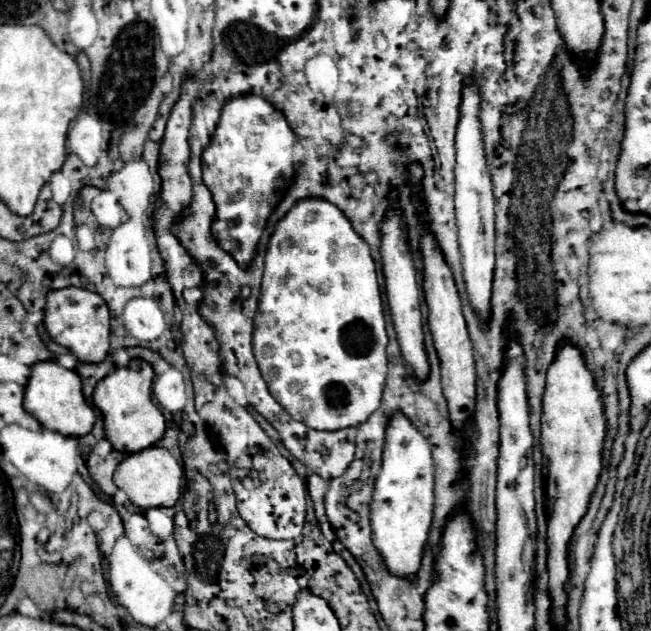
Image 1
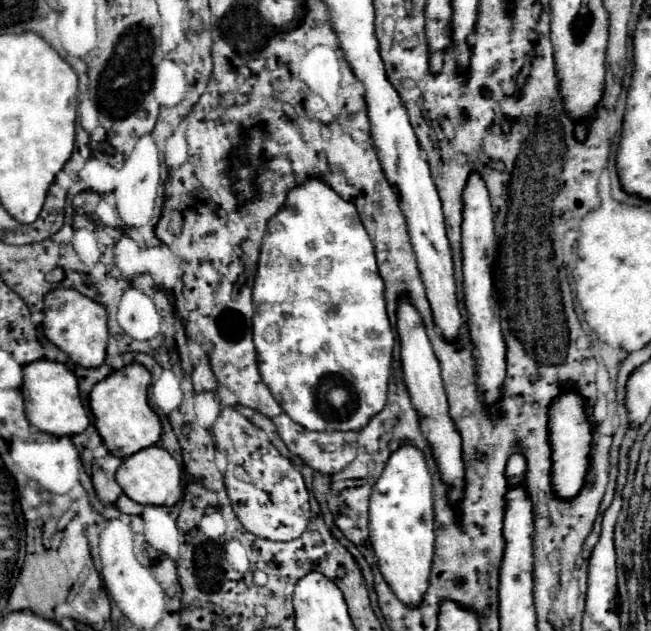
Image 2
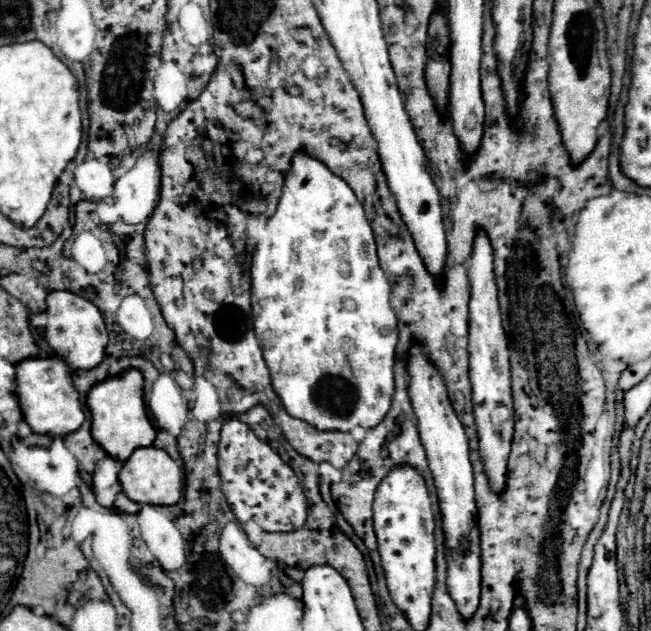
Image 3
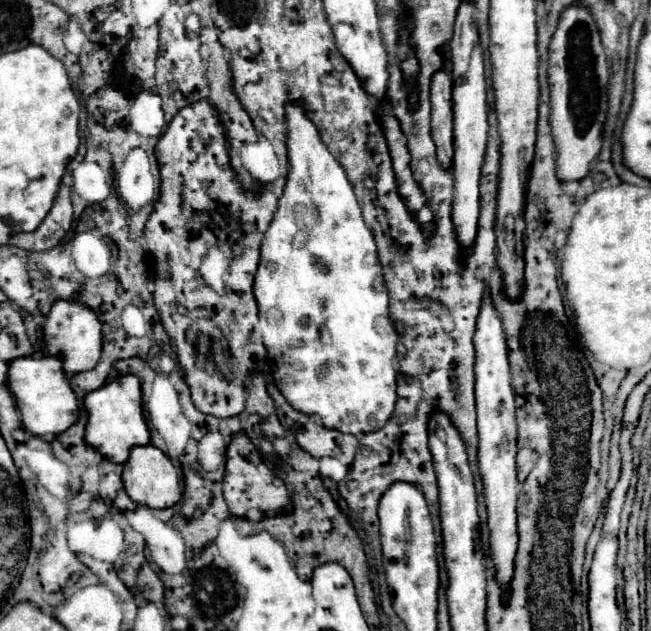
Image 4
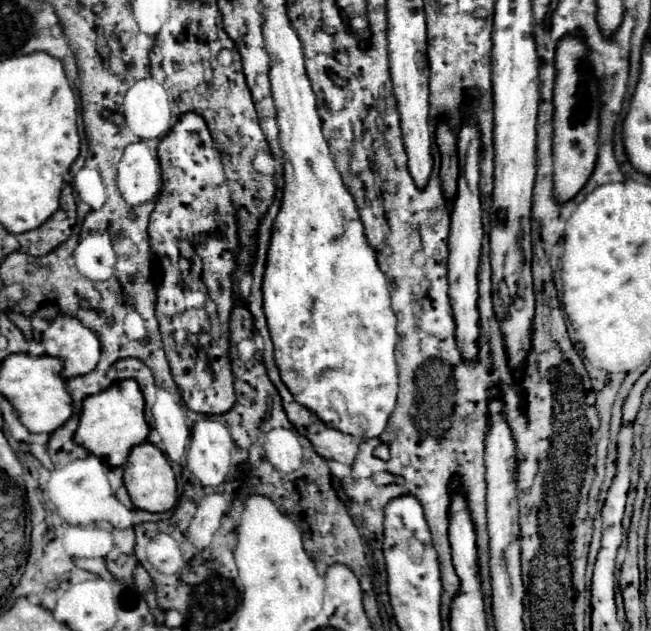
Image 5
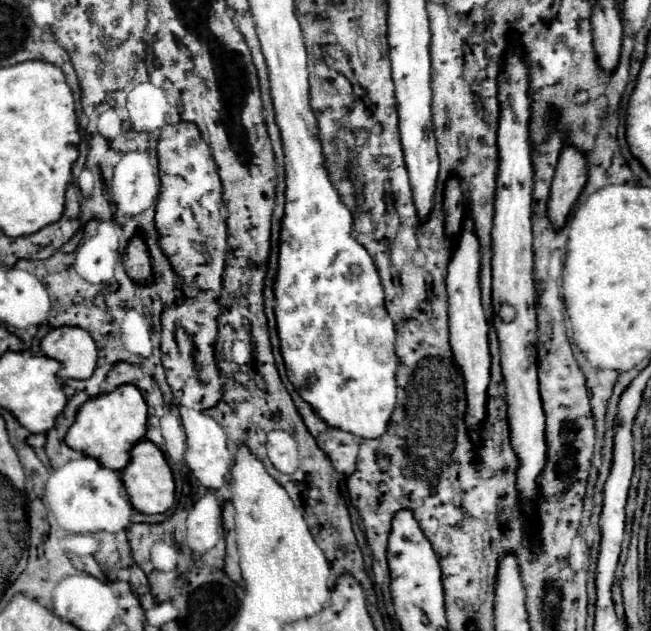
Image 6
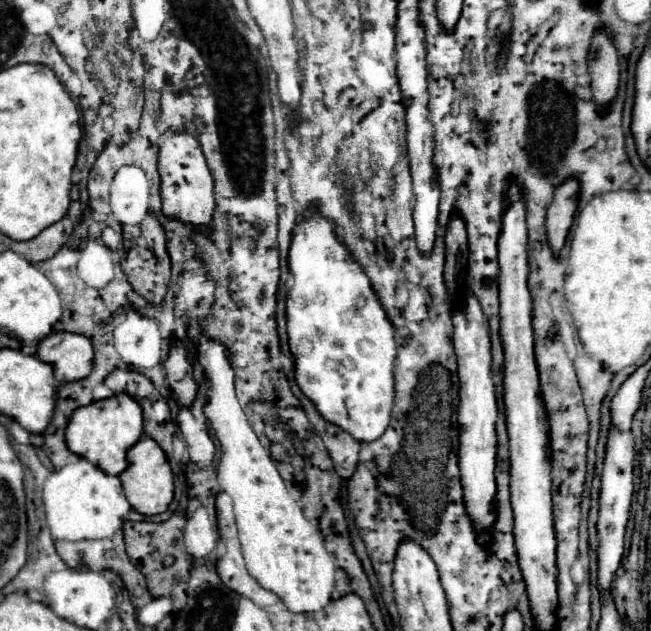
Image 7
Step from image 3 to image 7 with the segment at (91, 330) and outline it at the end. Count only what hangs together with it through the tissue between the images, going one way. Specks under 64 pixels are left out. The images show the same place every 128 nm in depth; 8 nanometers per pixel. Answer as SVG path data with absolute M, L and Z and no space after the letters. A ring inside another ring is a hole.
M52 332L38 346L38 358L54 366L58 382L82 380L92 372L94 350L90 338L72 332Z

